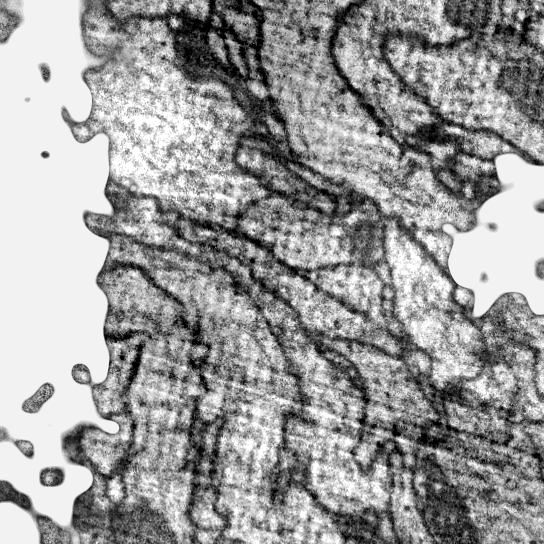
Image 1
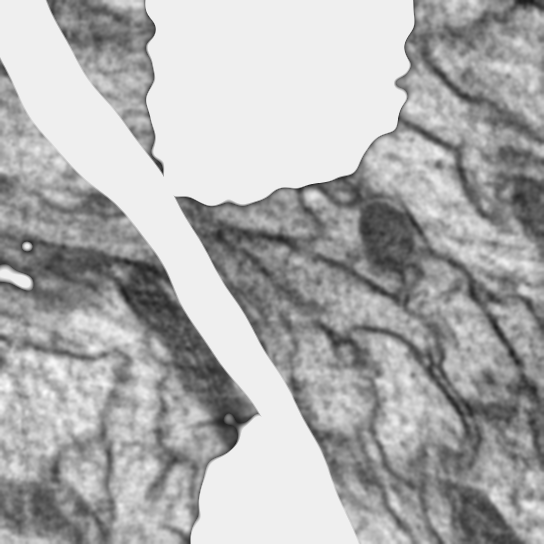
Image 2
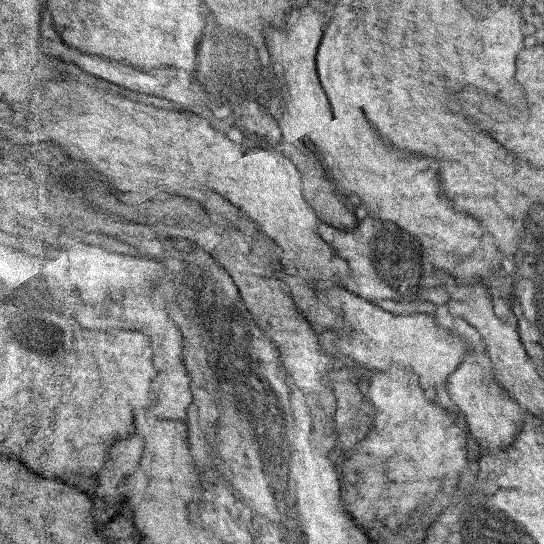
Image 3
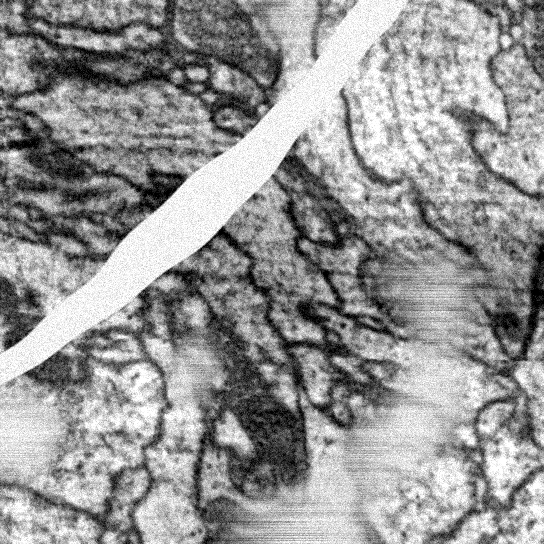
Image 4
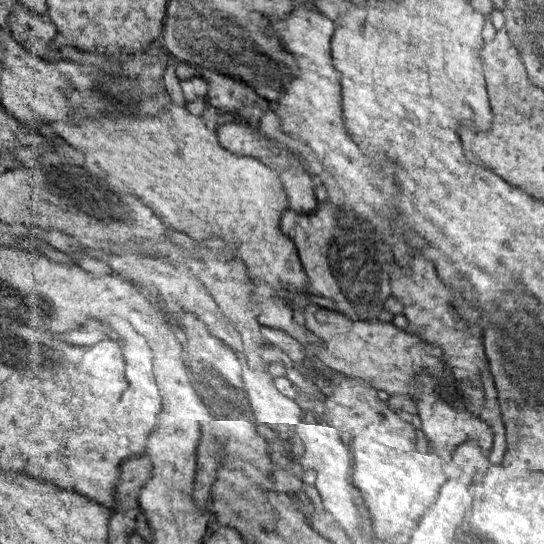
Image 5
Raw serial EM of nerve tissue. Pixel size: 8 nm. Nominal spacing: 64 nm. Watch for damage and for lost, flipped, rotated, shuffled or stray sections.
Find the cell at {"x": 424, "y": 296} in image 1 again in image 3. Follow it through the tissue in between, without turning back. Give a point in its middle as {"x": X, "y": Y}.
{"x": 493, "y": 414}

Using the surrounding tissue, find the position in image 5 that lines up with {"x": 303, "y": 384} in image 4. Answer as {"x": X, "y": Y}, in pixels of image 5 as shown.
{"x": 245, "y": 360}

